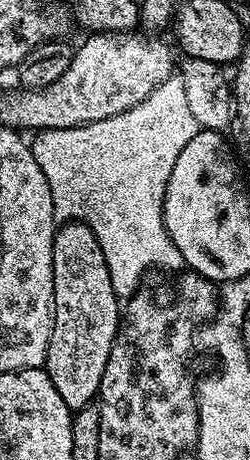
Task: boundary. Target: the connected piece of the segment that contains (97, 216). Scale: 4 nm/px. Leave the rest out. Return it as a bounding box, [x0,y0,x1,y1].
[31,78,199,298]

